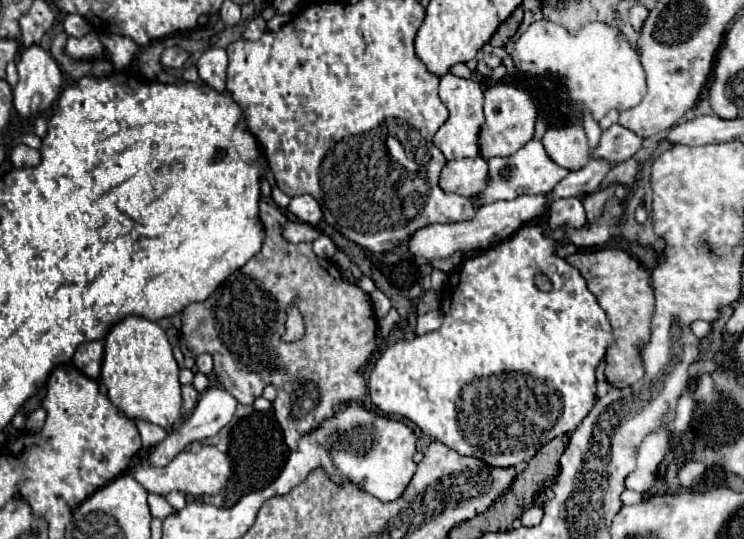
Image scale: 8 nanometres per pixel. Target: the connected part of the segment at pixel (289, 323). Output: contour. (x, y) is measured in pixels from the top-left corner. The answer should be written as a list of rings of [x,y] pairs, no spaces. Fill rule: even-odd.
[[[296,309],[288,311],[288,319],[286,319],[286,333],[284,339],[286,341],[296,341],[304,335],[304,319]]]

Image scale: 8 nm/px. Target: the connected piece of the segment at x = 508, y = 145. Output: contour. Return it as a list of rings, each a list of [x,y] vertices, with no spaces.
[[[500,81],[486,91],[484,115],[486,115],[486,121],[480,127],[480,135],[478,135],[480,157],[484,161],[492,157],[510,157],[532,139],[536,117],[538,117],[538,103],[534,101],[532,93],[526,91],[524,87]]]

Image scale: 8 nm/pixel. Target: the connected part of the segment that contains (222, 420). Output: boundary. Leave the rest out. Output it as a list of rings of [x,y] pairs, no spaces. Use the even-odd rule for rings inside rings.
[[[216,387],[206,389],[206,391],[200,395],[200,401],[198,401],[198,405],[196,405],[192,417],[186,419],[186,421],[184,421],[178,429],[174,429],[172,433],[168,433],[168,437],[166,437],[156,449],[150,451],[148,463],[154,465],[154,467],[166,467],[166,465],[172,461],[172,457],[176,457],[176,455],[184,449],[186,443],[190,443],[190,441],[202,441],[202,439],[214,437],[224,425],[230,423],[234,411],[236,411],[236,399],[234,399],[228,391],[216,389]]]

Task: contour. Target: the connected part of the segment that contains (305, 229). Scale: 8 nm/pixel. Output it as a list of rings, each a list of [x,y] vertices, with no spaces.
[[[292,221],[280,225],[280,233],[282,233],[282,237],[284,237],[288,243],[314,241],[314,239],[320,235],[316,229],[304,225],[304,223],[292,223]]]

